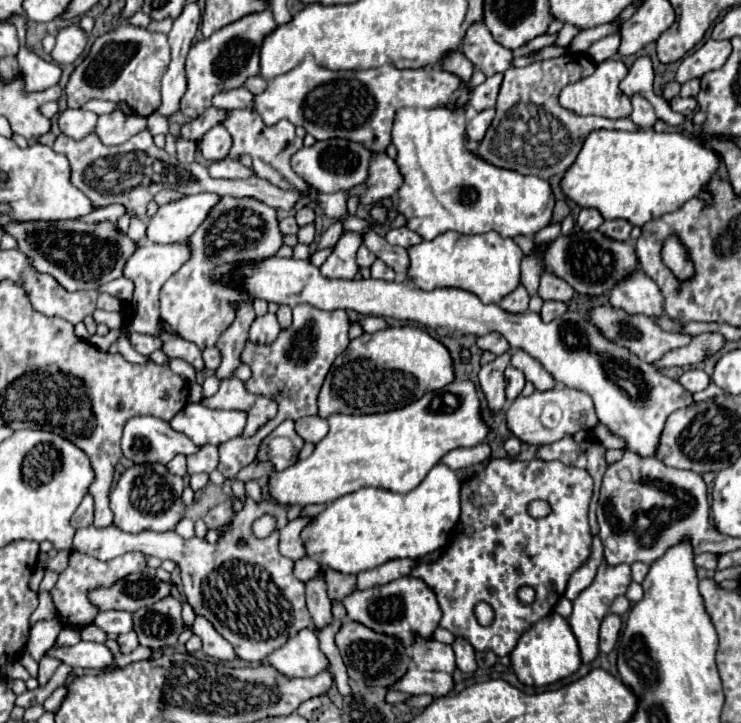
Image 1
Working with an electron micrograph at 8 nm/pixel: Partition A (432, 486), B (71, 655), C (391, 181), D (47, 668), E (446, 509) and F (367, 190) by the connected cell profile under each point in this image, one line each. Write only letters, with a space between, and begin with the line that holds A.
A E
B
C F
D

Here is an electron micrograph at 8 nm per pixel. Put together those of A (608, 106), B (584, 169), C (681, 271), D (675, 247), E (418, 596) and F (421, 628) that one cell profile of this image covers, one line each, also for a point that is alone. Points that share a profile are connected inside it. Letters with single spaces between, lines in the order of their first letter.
A
B
C D
E F

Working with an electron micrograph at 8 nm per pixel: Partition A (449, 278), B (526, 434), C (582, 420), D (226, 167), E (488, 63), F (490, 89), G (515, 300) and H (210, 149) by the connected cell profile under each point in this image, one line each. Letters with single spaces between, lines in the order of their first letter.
A
B C
D
E
F
G
H

